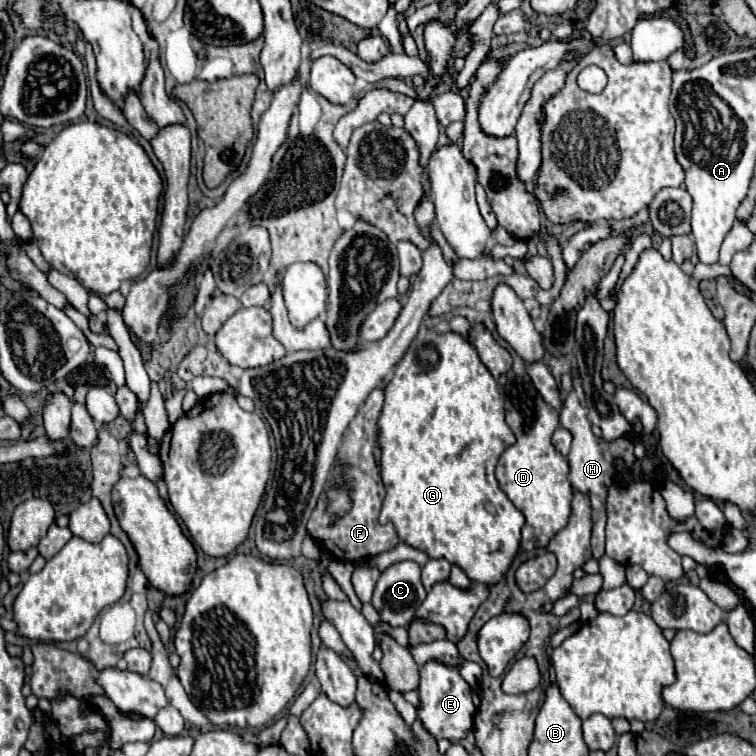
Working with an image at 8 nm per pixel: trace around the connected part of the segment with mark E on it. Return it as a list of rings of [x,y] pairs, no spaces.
[[[427,661],[421,667],[421,685],[419,685],[419,697],[421,697],[421,707],[419,707],[419,719],[423,721],[425,729],[435,737],[435,739],[449,739],[449,741],[459,741],[463,739],[471,727],[473,727],[473,717],[475,717],[475,705],[471,701],[471,687],[469,683],[461,677],[459,667],[445,665],[441,661]]]

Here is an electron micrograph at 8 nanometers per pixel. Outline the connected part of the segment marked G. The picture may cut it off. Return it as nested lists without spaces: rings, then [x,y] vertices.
[[[427,329],[421,337],[413,339],[413,343],[405,351],[403,359],[397,363],[391,381],[385,385],[385,403],[383,403],[381,417],[377,421],[377,445],[381,449],[381,465],[379,467],[381,467],[381,479],[383,479],[387,495],[383,499],[383,509],[381,509],[381,515],[379,515],[379,523],[391,521],[403,543],[425,551],[431,559],[443,557],[449,563],[459,565],[467,573],[469,579],[477,579],[479,583],[485,583],[485,585],[497,583],[507,573],[507,569],[511,567],[513,557],[519,551],[521,527],[525,525],[523,513],[499,489],[497,479],[495,479],[495,465],[497,465],[501,453],[513,443],[515,443],[515,437],[513,437],[513,431],[509,429],[509,425],[505,423],[505,409],[503,409],[503,401],[501,401],[497,383],[495,383],[493,375],[489,373],[489,369],[481,363],[479,355],[477,355],[477,349],[463,335],[459,335],[455,331],[447,331],[447,333],[437,335],[433,329]]]

